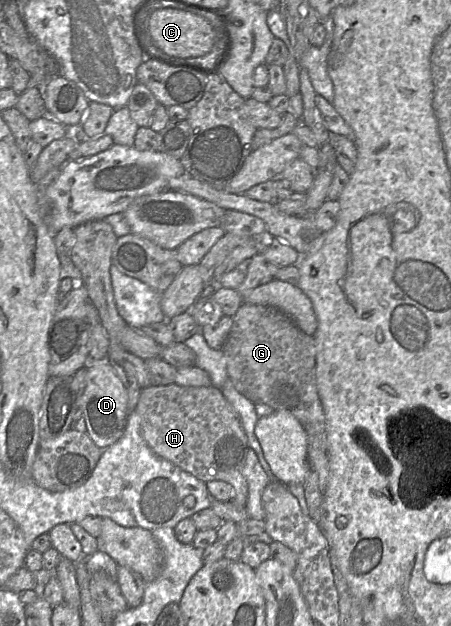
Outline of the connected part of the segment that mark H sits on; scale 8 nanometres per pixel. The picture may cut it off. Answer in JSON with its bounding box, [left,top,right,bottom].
[136,384,248,507]

